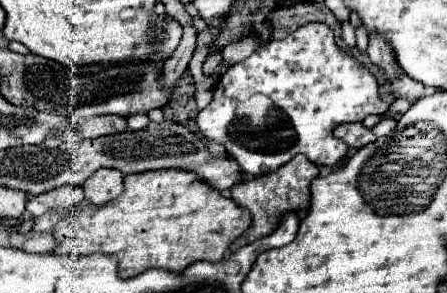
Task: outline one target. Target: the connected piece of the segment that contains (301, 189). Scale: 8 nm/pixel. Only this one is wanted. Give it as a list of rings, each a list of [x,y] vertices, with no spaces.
[[[297,154],[291,162],[277,168],[275,172],[269,172],[269,174],[263,174],[263,176],[253,176],[253,178],[237,182],[231,188],[231,198],[235,200],[235,204],[239,204],[241,208],[247,208],[251,212],[251,226],[241,238],[237,238],[231,244],[231,252],[267,236],[267,234],[271,234],[283,212],[307,208],[309,206],[309,196],[307,196],[309,194],[309,184],[317,174],[319,174],[319,168],[305,154]]]

